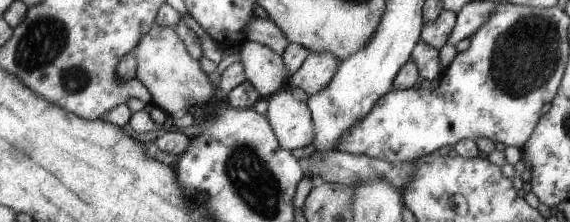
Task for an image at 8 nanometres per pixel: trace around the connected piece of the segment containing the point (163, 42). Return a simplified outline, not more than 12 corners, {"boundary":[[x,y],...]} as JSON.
{"boundary":[[155,23],[132,55],[152,105],[171,117],[214,85],[173,27]]}

